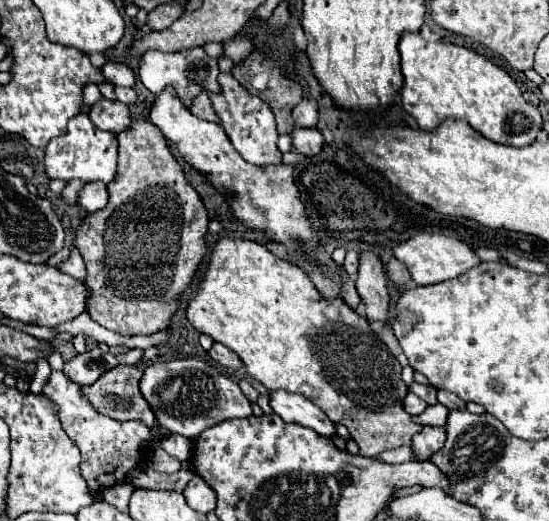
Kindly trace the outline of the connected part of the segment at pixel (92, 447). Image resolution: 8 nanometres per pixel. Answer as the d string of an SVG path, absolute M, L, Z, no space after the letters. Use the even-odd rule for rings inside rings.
M62 372L50 374L50 380L46 382L46 396L58 404L60 420L64 422L64 430L68 432L68 438L74 440L74 444L80 448L80 454L82 454L80 472L82 472L84 480L88 482L88 488L90 488L90 494L94 496L94 500L102 500L100 492L104 488L124 482L128 472L144 466L146 454L152 448L152 442L156 440L156 436L166 434L166 430L162 426L148 428L140 420L120 422L120 420L100 414L90 404L90 400L84 398L80 384L68 380L66 376L62 376Z

